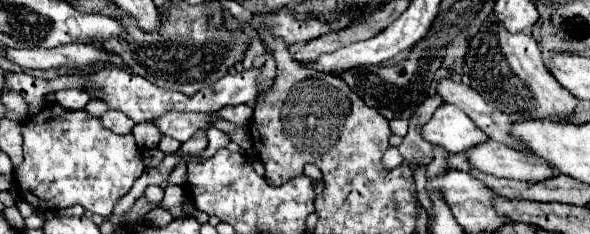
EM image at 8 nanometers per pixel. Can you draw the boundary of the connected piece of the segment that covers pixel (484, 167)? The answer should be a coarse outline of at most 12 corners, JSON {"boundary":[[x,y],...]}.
{"boundary":[[495,140],[467,152],[473,168],[501,178],[543,182],[555,172]]}

